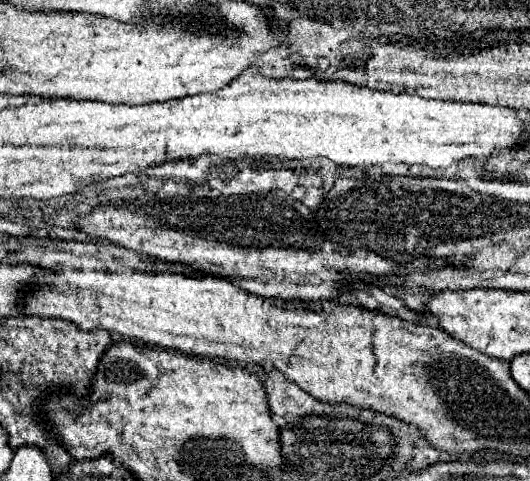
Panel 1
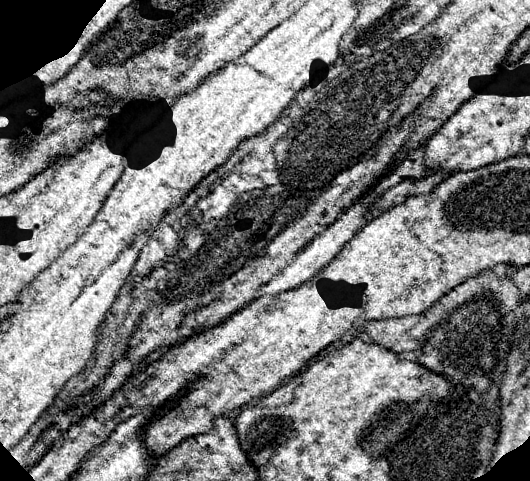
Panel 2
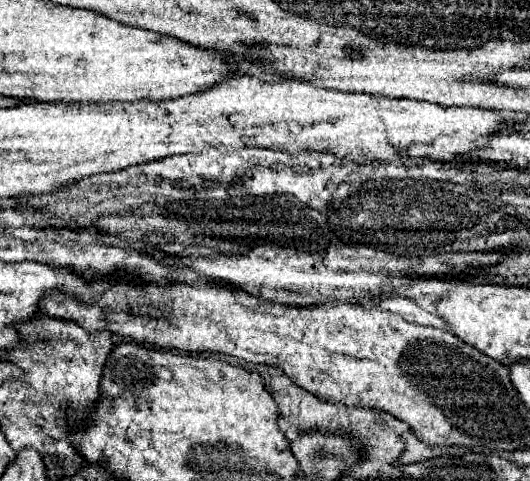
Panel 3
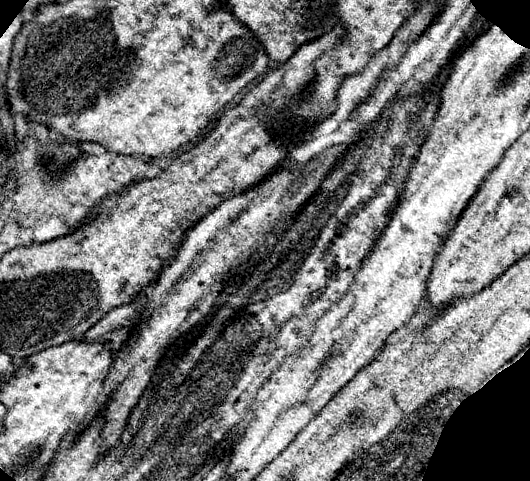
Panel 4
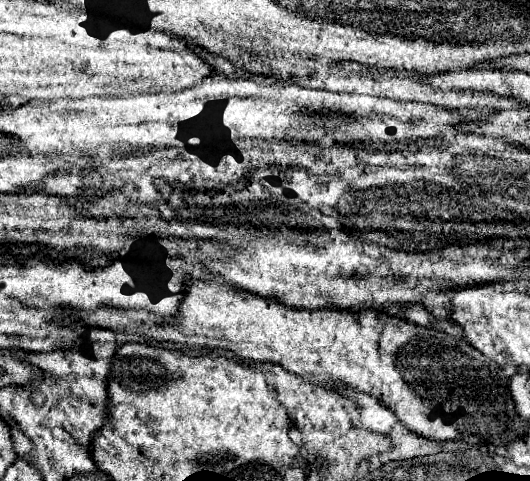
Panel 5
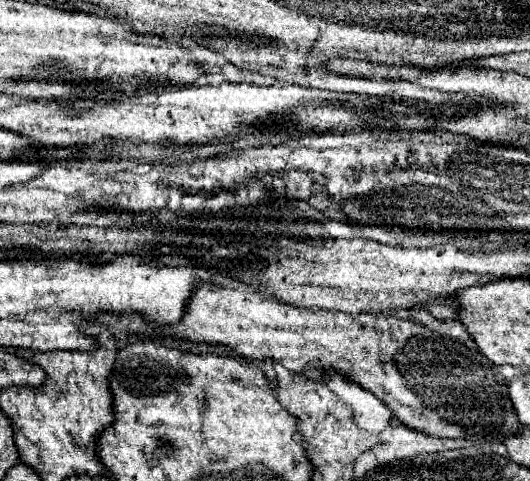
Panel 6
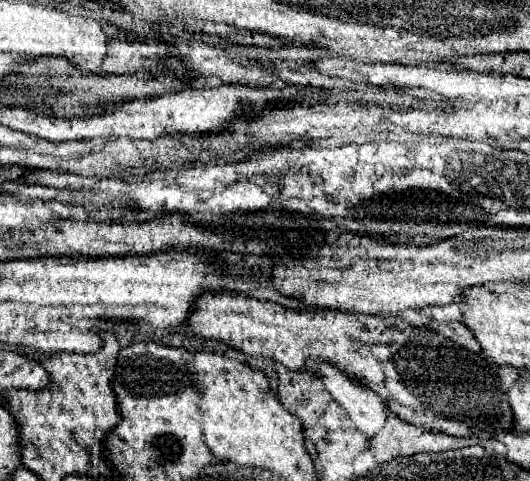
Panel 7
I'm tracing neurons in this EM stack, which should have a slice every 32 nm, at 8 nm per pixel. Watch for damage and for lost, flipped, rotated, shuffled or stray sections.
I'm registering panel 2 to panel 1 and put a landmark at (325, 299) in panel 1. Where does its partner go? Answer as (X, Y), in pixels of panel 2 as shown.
(349, 238)

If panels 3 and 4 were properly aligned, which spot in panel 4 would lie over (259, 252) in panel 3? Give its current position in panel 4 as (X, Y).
(259, 229)

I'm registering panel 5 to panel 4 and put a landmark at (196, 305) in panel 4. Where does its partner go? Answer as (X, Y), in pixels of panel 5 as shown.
(358, 258)

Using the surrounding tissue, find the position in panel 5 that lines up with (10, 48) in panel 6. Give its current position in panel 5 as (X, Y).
(10, 48)

